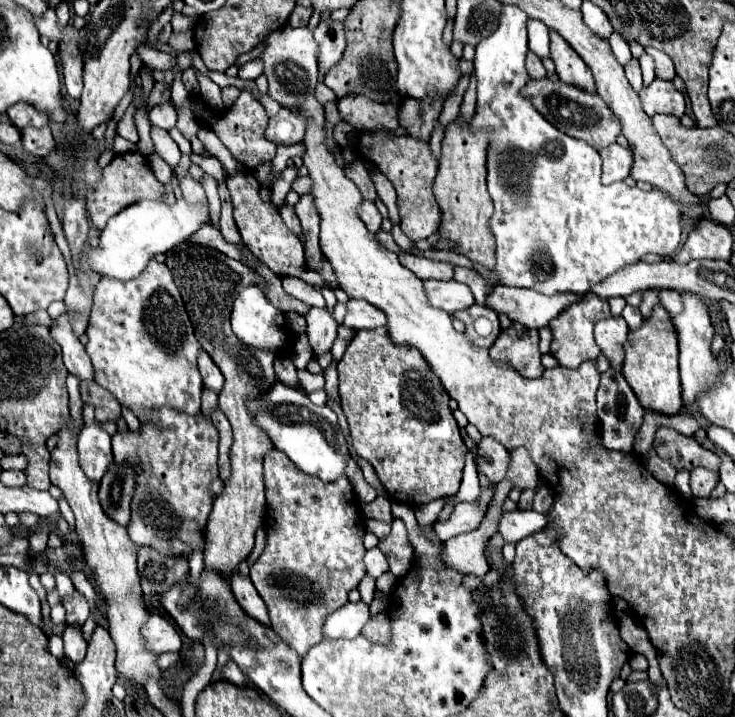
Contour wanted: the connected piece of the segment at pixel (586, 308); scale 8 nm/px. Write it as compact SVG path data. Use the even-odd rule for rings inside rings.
M587 294L581 302L571 304L555 320L551 320L549 322L549 326L553 330L551 354L557 358L557 362L561 366L565 366L565 368L577 368L585 360L595 360L601 354L601 350L599 350L599 346L593 340L593 326L595 326L597 320L609 318L609 316L611 316L611 312L609 312L607 300L601 300L595 294L591 294L591 296Z

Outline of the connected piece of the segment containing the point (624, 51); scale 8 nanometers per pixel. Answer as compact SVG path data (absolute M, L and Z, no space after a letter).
M613 32L613 34L611 34L609 44L611 44L611 50L613 50L613 54L615 54L617 62L619 62L621 66L625 66L625 64L629 62L629 58L631 58L629 44L627 44L627 42L625 42L621 36L617 36L617 32Z

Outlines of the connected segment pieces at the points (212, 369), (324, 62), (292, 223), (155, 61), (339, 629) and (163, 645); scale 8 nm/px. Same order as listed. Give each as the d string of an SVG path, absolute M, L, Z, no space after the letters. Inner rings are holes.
M201 352L197 364L199 364L199 372L201 372L201 378L203 378L203 384L209 390L213 390L213 392L219 394L223 390L223 374L219 372L219 368L211 360L211 356L207 352Z
M321 20L315 28L315 40L319 44L319 70L327 72L341 60L345 50L345 28L337 20Z
M283 204L283 206L279 208L279 212L281 212L283 222L289 226L289 230L293 230L297 236L301 236L301 226L299 226L299 218L295 216L295 208L289 206L289 204Z
M145 44L137 50L137 54L141 56L143 64L145 66L151 66L153 70L171 70L171 64L173 64L173 58L165 52L159 52L159 50L153 50L153 48L147 48Z
M347 602L343 608L327 616L327 622L323 626L323 636L327 640L339 640L339 638L355 638L361 634L361 628L369 620L369 608L363 602L351 604Z
M151 614L151 618L143 626L143 640L155 654L179 652L181 648L181 636L177 628L159 614Z

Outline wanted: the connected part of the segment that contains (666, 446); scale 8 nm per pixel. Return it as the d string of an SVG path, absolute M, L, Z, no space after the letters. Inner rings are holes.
M657 428L655 432L655 452L663 456L663 460L669 460L675 470L693 470L693 468L709 468L709 470L719 470L719 458L703 448L695 438L683 436L673 428Z

